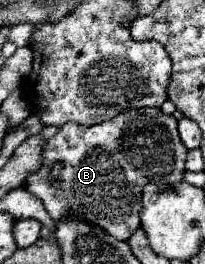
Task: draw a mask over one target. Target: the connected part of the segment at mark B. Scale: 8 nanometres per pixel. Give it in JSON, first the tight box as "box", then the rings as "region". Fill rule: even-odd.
{"box":[26,108,188,240],"region":[[[160,108],[126,110],[112,120],[94,126],[78,126],[72,122],[62,126],[60,132],[46,142],[42,168],[28,178],[26,190],[42,200],[54,220],[72,210],[76,216],[104,228],[114,238],[128,240],[130,234],[140,228],[140,188],[148,182],[158,182],[154,178],[166,178],[168,184],[180,182],[186,152],[188,150],[178,136],[176,118],[164,114]],[[54,162],[64,164],[60,186],[50,186],[46,172],[46,166]]]}

